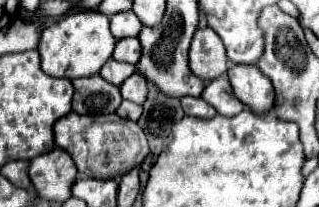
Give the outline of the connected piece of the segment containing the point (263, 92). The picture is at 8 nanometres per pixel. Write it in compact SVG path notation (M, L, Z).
M231 64L229 68L229 82L233 86L235 96L249 104L249 108L257 114L267 112L273 108L275 92L273 84L257 66L243 66L243 64Z

